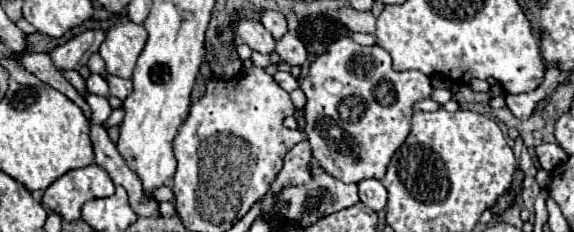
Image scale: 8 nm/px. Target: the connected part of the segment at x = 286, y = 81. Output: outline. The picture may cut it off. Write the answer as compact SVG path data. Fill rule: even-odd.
M278 71L274 73L274 81L278 81L278 85L284 89L284 91L294 91L300 83L296 77L292 77L288 71Z

